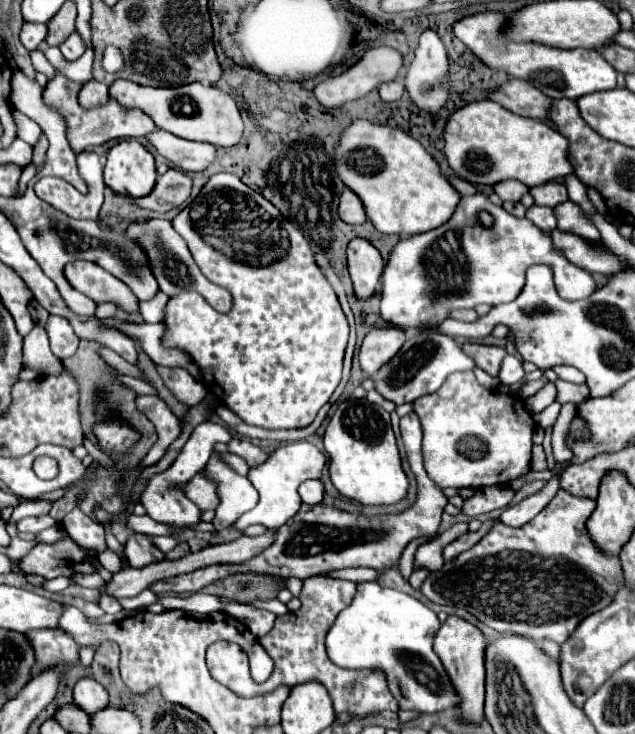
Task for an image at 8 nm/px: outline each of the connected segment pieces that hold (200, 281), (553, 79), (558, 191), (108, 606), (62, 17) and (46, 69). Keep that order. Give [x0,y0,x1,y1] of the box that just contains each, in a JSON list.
[[125,218,233,312],[453,12,617,100],[529,182,567,208],[100,594,122,614],[45,2,77,46],[29,49,55,80]]

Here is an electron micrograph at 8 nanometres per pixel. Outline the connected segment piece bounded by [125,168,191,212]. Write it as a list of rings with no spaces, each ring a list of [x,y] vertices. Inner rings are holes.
[[[169,168],[163,176],[159,176],[157,186],[151,190],[151,194],[143,198],[125,198],[125,200],[153,212],[167,212],[179,208],[189,198],[189,194],[191,194],[191,178],[181,174],[181,170]]]

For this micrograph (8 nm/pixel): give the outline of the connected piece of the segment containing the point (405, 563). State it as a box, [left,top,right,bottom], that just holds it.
[399,538,429,580]

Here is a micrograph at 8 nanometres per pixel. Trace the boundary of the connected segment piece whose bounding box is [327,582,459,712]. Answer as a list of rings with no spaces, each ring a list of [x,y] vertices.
[[[357,582],[357,592],[351,604],[339,612],[335,624],[331,626],[327,634],[327,654],[331,662],[335,662],[339,668],[351,668],[351,670],[381,670],[385,674],[387,686],[393,694],[393,698],[399,702],[401,710],[417,710],[417,712],[439,712],[445,708],[453,708],[455,702],[459,702],[447,672],[439,660],[439,656],[433,652],[433,638],[439,630],[439,620],[433,610],[429,610],[425,604],[421,604],[417,598],[397,592],[393,588],[383,588],[377,582]]]

